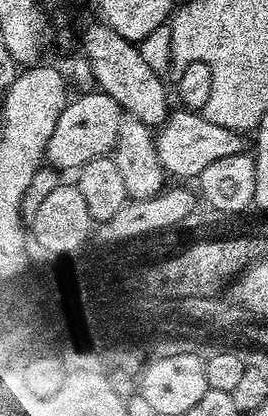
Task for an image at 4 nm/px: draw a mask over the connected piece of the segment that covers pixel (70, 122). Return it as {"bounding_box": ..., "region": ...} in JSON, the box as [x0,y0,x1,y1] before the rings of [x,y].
{"bounding_box":[45,89,122,173],"region":[[[93,89],[90,95],[81,95],[78,99],[70,98],[63,113],[59,113],[59,121],[55,121],[51,141],[47,141],[45,159],[48,166],[68,173],[69,170],[80,169],[95,157],[109,155],[115,145],[115,137],[119,137],[122,114],[121,106],[99,89]]]}

